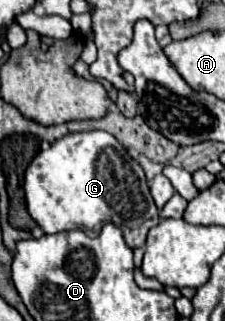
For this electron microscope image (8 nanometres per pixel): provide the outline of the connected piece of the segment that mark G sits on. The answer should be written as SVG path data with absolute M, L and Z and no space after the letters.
M103 130L89 132L71 132L59 140L55 140L49 150L41 150L25 168L25 204L31 218L43 228L45 234L55 234L73 228L97 230L99 226L113 222L125 232L127 244L131 248L143 246L147 232L159 222L157 206L151 198L147 178L143 168L127 154L127 150L117 142L115 136Z

